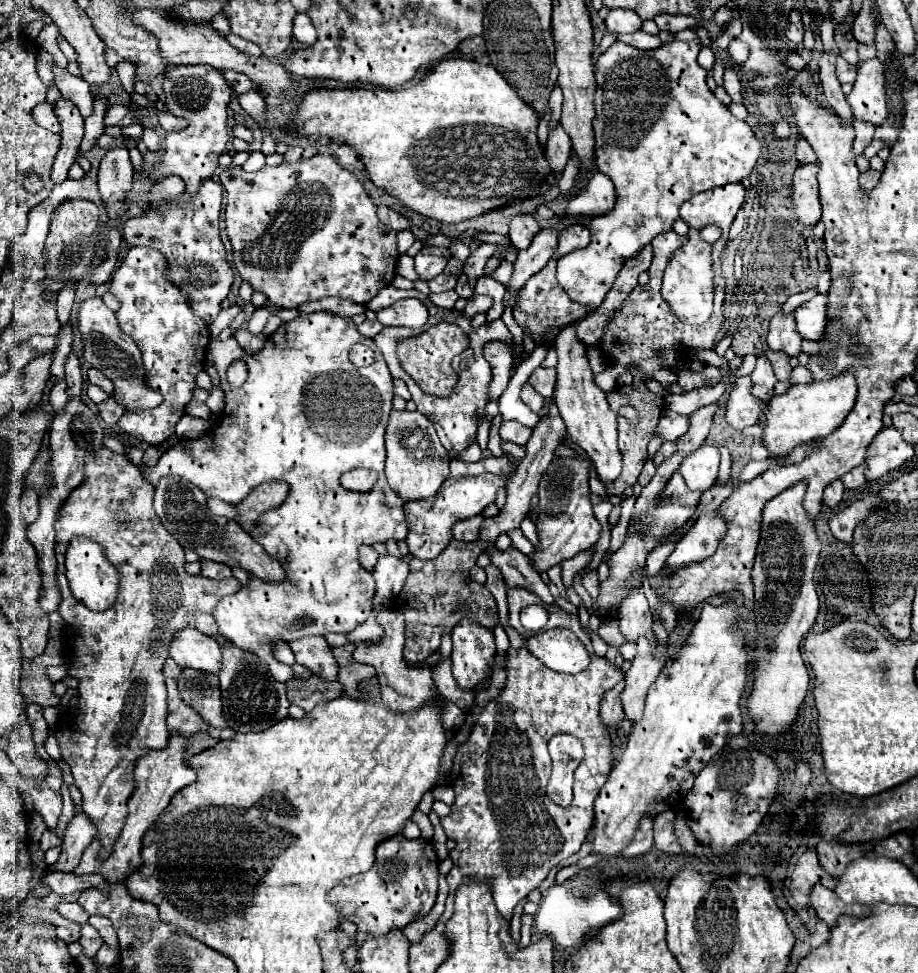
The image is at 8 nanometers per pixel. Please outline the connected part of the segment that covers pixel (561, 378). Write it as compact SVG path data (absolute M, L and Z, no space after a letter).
M575 324L565 326L557 334L553 348L559 358L555 402L559 406L561 418L565 420L567 434L591 458L599 480L609 484L621 474L621 452L617 448L617 414L609 408L605 392L593 380L595 374L591 372L587 360L587 344L577 336Z

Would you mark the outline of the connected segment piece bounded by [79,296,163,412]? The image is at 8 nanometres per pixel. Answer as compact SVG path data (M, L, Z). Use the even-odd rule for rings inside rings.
M99 296L89 298L81 304L79 308L79 330L85 342L85 360L97 368L99 372L103 372L115 386L113 390L113 398L117 400L119 406L123 406L125 410L141 410L141 408L155 408L161 404L163 396L153 392L147 384L145 384L145 368L141 362L141 352L137 348L137 344L125 336L117 324L115 312L111 312L103 300Z

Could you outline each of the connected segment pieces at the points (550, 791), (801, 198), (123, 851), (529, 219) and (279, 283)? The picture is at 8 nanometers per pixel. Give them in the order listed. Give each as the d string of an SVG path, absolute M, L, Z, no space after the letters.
M557 734L549 740L549 756L553 770L547 784L547 796L555 804L567 808L573 800L573 772L584 758L582 742L571 734Z
M803 164L795 170L791 184L791 202L797 218L805 226L815 226L821 218L819 186L817 186L817 164Z
M171 736L169 746L165 750L151 750L147 756L143 756L135 766L135 780L137 788L133 796L129 798L129 816L121 830L119 840L115 842L113 854L107 860L99 860L99 842L93 840L91 846L85 850L79 866L75 868L75 874L101 874L107 882L125 882L129 872L141 866L141 838L147 832L147 828L157 820L157 816L167 808L171 796L179 792L183 786L195 782L195 772L185 766L185 744L189 740L181 736Z
M517 214L509 224L509 238L519 250L525 250L525 248L529 248L537 230L539 230L539 224L533 216Z
M313 156L309 160L299 160L299 162L283 162L279 166L263 166L257 172L245 172L239 166L225 168L221 172L221 184L227 190L227 210L225 210L225 230L227 236L233 244L233 262L237 272L241 274L243 280L249 280L253 290L263 292L273 306L277 308L297 308L303 302L309 300L319 300L325 296L337 296L345 300L353 300L357 304L369 304L369 300L385 286L389 286L395 278L395 266L397 266L397 236L393 230L385 228L379 218L377 218L377 208L371 202L371 198L365 194L363 184L357 180L355 174L343 170L333 156Z

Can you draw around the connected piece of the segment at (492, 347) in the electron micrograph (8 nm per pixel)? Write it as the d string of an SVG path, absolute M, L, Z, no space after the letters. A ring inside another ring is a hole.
M495 340L495 342L485 344L483 356L493 370L493 380L489 384L489 394L491 394L491 400L495 400L505 392L505 388L509 384L509 378L511 378L511 362L513 362L511 348L509 348L509 344Z

